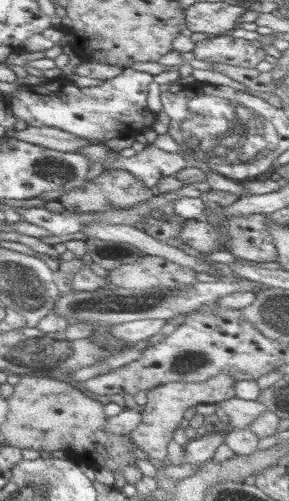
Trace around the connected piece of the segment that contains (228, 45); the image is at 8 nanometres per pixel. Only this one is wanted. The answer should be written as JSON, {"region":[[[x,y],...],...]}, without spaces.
{"region":[[[231,34],[207,37],[194,42],[192,56],[210,64],[229,64],[243,68],[255,68],[263,60],[265,52],[256,40],[231,37]]]}

